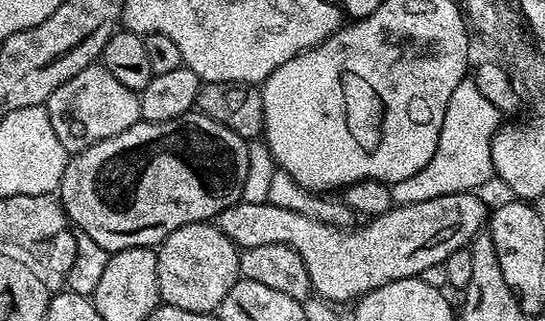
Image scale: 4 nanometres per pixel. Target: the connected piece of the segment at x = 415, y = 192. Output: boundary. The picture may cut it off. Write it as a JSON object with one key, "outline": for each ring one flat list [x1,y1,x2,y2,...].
{"outline":[[465,78,458,82,458,90,454,90,454,94,450,94,450,102,446,102,446,118,442,118,434,158,430,158,430,162,426,162,418,174,410,174,410,178,402,178,402,182,391,185,393,205,426,202,446,194,480,190,494,176,492,139,501,123,502,114,478,91,475,79]]}

